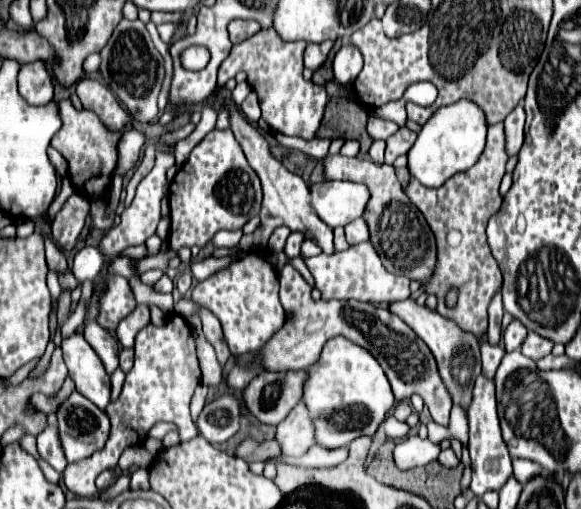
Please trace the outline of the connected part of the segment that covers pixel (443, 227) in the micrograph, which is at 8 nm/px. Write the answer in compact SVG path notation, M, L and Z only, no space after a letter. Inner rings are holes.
M496 123L496 125L488 127L484 153L480 155L480 161L476 161L476 165L472 169L468 169L464 173L456 173L440 189L428 189L414 179L410 181L410 185L406 189L406 195L422 211L424 219L428 221L428 225L436 237L436 255L438 255L436 269L426 281L422 281L422 289L426 295L434 295L438 299L436 311L442 317L456 321L456 325L460 325L460 329L470 331L474 335L486 333L488 303L494 297L494 293L502 287L502 273L496 265L496 259L492 257L492 253L488 249L486 223L502 205L498 187L506 173L504 171L506 161L508 161L508 155L504 151L504 125ZM452 229L460 231L460 235L462 235L462 241L456 247L450 247L446 243L446 235ZM452 285L458 287L460 295L458 295L458 305L454 309L448 309L444 305L444 295Z

